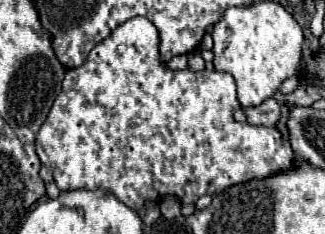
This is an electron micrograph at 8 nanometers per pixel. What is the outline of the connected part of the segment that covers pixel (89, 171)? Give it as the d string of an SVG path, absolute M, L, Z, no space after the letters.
M133 17L125 23L121 23L117 29L111 31L111 35L97 43L91 53L87 55L87 59L83 61L81 67L69 69L65 73L63 79L63 89L57 95L45 123L39 129L37 135L37 155L41 159L41 163L45 167L49 167L53 171L55 177L55 185L61 191L71 191L71 189L101 189L107 191L111 195L115 195L121 203L125 203L127 207L131 207L133 211L139 211L143 207L145 201L159 201L165 195L175 195L179 197L179 201L183 205L187 203L195 203L201 195L219 195L221 191L225 191L231 185L237 183L247 183L251 179L265 179L277 173L283 173L287 169L291 169L297 163L297 155L291 149L291 145L285 147L283 143L283 135L277 129L271 127L257 127L251 123L237 123L233 119L235 109L239 109L239 101L237 101L237 93L235 93L235 81L229 73L223 71L215 71L215 69L203 69L203 71L191 71L191 69L183 69L183 71L173 71L169 69L159 55L159 31L157 27L147 19L147 17Z

